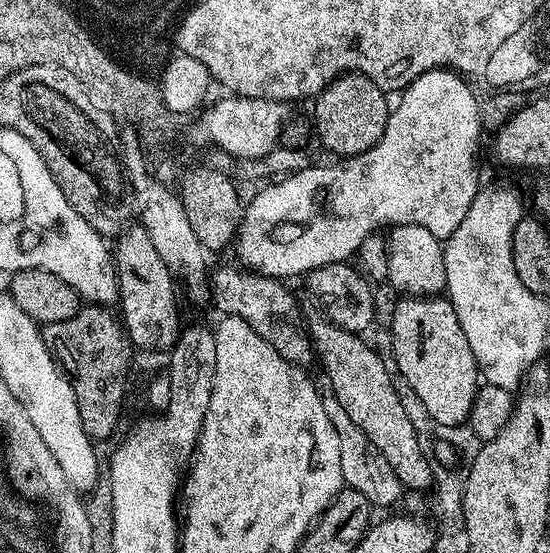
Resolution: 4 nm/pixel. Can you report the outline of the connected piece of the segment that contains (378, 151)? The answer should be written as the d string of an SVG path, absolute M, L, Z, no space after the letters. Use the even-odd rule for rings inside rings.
M448 69L428 70L417 77L411 85L400 91L401 98L389 111L387 128L383 130L383 136L379 144L375 144L367 152L354 154L352 156L342 157L334 166L314 166L308 164L299 171L282 177L280 180L274 180L268 186L263 186L261 191L254 199L244 207L241 216L241 226L235 235L235 251L237 250L236 261L244 269L261 274L263 277L271 277L280 280L288 280L296 274L307 276L315 268L323 268L327 264L336 262L349 262L356 255L357 249L367 240L369 234L376 234L382 228L392 228L394 226L422 226L431 232L431 236L442 240L449 238L459 224L463 224L463 216L467 216L467 210L475 200L479 189L477 183L477 153L481 150L481 110L477 107L477 98L473 95L473 90L462 75Z

